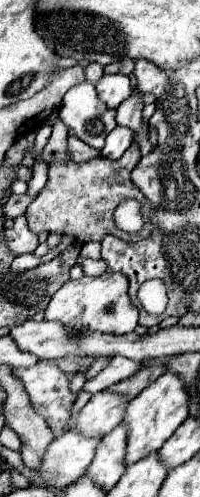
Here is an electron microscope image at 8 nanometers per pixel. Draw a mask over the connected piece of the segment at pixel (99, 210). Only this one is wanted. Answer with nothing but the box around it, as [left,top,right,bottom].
[27,142,151,244]

